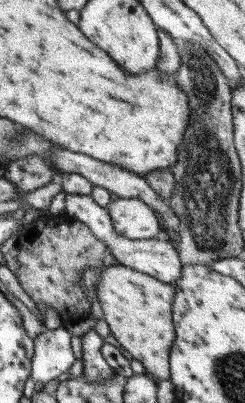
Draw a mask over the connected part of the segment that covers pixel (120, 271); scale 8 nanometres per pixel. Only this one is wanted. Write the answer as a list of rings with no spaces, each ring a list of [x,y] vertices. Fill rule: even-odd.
[[[122,265],[104,268],[99,273],[98,279],[100,282],[96,295],[102,307],[103,319],[110,327],[110,335],[116,338],[118,343],[132,355],[133,359],[142,363],[151,377],[157,381],[170,380],[169,357],[172,344],[174,344],[174,325],[172,325],[173,303],[176,295],[174,285],[164,283],[146,273]]]

